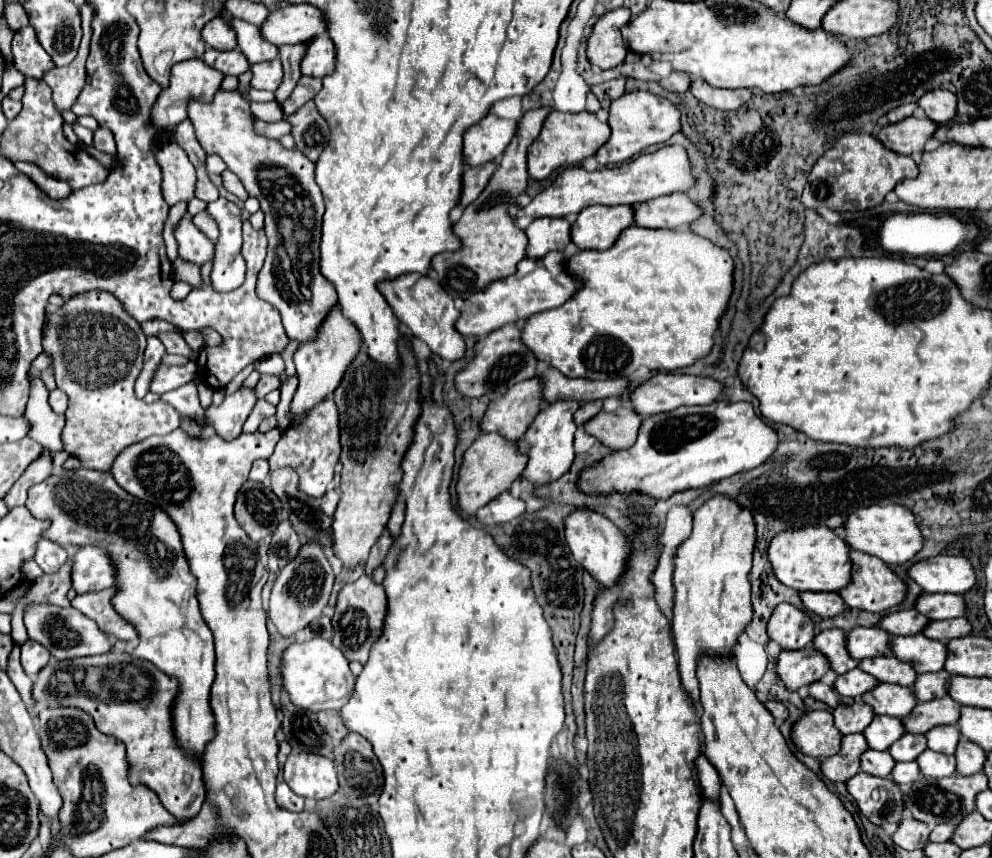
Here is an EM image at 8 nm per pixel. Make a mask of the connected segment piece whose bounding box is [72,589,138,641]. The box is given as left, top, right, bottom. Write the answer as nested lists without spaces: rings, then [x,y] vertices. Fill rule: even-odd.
[[[104,589],[96,593],[82,593],[82,595],[76,595],[76,599],[72,599],[72,607],[82,611],[86,617],[94,619],[104,633],[122,641],[132,641],[138,637],[136,627],[124,621],[124,617],[116,613],[112,605],[114,595],[116,591],[112,589]]]

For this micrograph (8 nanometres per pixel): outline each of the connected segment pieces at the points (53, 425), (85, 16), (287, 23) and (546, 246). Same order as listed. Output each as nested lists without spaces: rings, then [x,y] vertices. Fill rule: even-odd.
[[[38,375],[30,377],[30,401],[24,417],[30,421],[30,433],[34,441],[38,441],[52,455],[64,451],[60,441],[60,433],[64,429],[64,417],[56,415],[48,405],[48,389]]]
[[[85,3],[80,9],[80,14],[83,36],[76,59],[66,67],[55,66],[52,73],[46,73],[46,77],[44,77],[44,81],[52,89],[52,99],[60,113],[72,109],[72,105],[76,103],[76,97],[80,95],[80,89],[84,89],[84,85],[86,85],[85,65],[93,33],[91,27],[93,9]]]
[[[308,3],[284,5],[278,11],[272,11],[268,19],[260,25],[264,41],[278,47],[284,43],[308,43],[324,31],[326,29],[322,13]]]
[[[534,219],[526,227],[526,257],[540,259],[552,251],[564,251],[570,243],[570,223],[566,219]]]

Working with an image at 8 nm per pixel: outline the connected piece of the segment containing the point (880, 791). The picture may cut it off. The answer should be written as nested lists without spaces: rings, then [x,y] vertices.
[[[860,771],[852,779],[848,779],[846,787],[848,793],[856,799],[858,809],[870,819],[870,823],[898,825],[902,821],[902,815],[906,811],[904,793],[894,785],[890,777],[880,779]]]

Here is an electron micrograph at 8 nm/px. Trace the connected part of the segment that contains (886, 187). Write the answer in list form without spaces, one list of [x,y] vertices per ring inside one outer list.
[[[850,133],[840,137],[836,145],[816,161],[808,175],[808,183],[800,201],[808,209],[828,207],[832,211],[864,211],[878,207],[898,181],[916,175],[918,167],[910,155],[898,155],[894,151],[888,151],[868,133]]]

